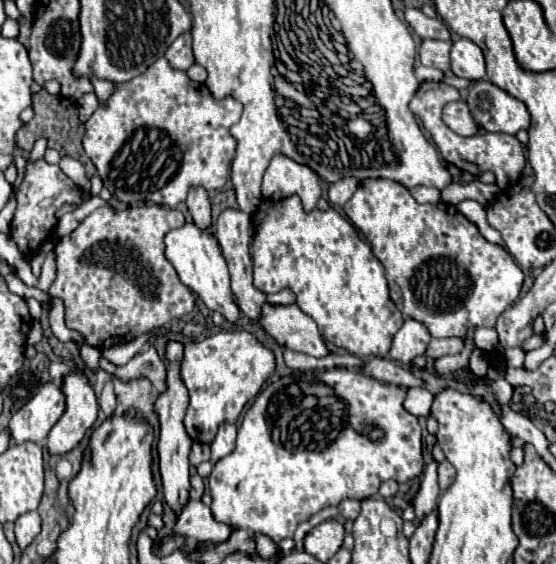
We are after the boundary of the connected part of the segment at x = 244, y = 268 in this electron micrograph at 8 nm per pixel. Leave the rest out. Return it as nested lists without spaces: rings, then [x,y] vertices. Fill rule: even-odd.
[[[225,208],[219,214],[217,222],[215,222],[215,238],[217,238],[219,246],[221,246],[223,258],[227,260],[227,266],[229,266],[229,272],[231,272],[231,288],[233,288],[233,294],[237,298],[237,304],[239,304],[241,312],[247,318],[251,318],[253,322],[259,322],[261,308],[263,308],[267,296],[253,286],[253,270],[251,270],[251,254],[249,254],[251,216],[241,212],[241,210],[235,210],[235,208]]]

